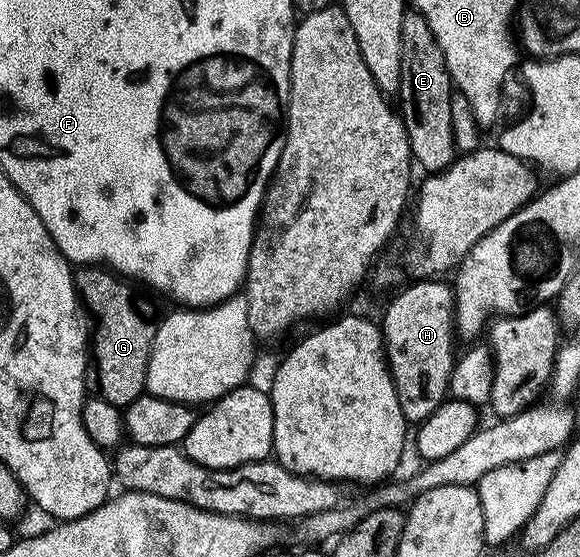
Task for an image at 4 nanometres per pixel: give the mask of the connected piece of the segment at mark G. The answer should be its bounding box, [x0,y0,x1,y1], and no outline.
[74,265,159,409]

